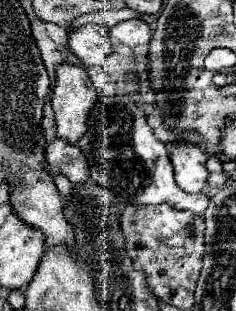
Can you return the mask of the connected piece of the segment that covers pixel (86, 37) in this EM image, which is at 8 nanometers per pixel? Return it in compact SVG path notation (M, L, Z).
M87 23L71 31L67 47L83 65L101 65L103 59L113 53L109 31L95 23Z

